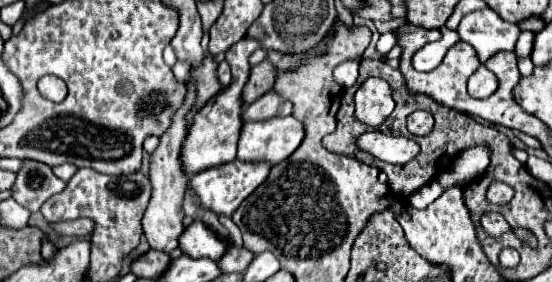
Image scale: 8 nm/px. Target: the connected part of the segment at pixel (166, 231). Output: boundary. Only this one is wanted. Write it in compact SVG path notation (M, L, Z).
M187 80L189 94L181 106L181 110L173 116L173 126L161 136L159 148L151 154L151 166L149 166L149 178L153 182L153 198L147 206L147 212L143 216L143 232L153 250L161 252L171 252L179 246L179 236L185 230L183 226L183 196L189 186L189 176L185 170L181 170L181 142L185 140L185 114L195 102L195 86L191 80Z

